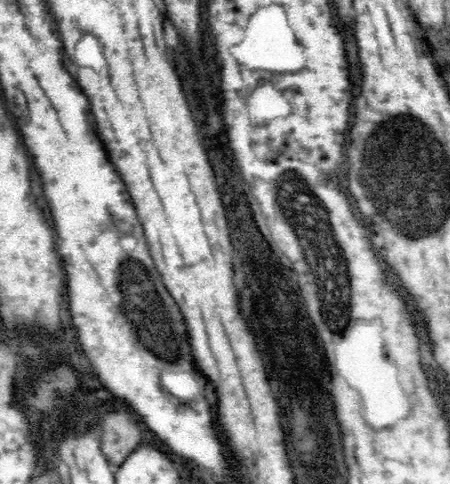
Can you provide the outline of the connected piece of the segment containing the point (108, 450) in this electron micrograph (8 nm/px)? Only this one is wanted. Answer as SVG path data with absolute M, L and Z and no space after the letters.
M124 405L124 410L110 410L110 412L105 412L103 419L101 420L101 437L100 437L100 449L104 454L104 457L111 461L111 464L114 468L117 468L121 465L121 462L124 462L124 459L129 454L130 451L133 451L137 442L142 440L142 430L140 426L136 424L137 416L132 412L126 410L128 408Z

